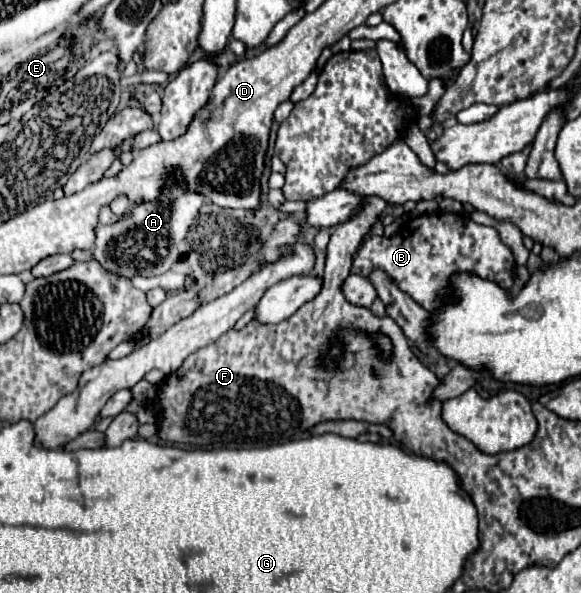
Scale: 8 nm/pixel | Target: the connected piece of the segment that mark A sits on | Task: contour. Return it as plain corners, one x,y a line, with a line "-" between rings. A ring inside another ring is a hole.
174,172
170,182
166,182
166,190
162,190
162,194
154,202
132,204
130,214
124,220
118,220
108,226
98,224
98,230
94,230
96,240
90,254
96,262
100,262
106,272
118,274
120,278
164,274
180,258
178,244
186,238
188,228
196,220
202,204
202,194
186,190
186,184
-
124,242
132,242
132,246

